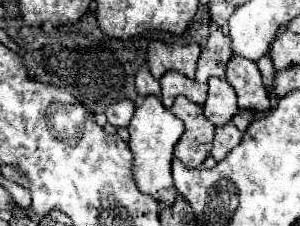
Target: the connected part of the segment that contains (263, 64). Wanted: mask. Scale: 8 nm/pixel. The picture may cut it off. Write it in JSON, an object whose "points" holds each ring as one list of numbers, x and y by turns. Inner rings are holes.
{"points":[[268,55,262,57,258,62,257,66,262,74,263,83,266,89,273,89,274,88,274,74,275,69,272,65,271,59]]}

